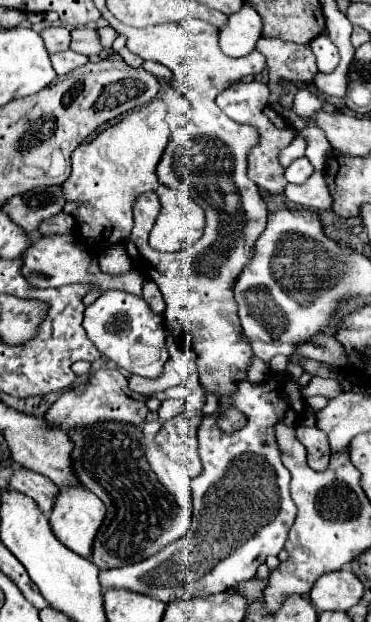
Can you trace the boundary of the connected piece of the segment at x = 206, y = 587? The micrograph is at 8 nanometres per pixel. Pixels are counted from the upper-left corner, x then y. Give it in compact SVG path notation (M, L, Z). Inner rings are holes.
M268 377L258 387L242 381L238 393L220 403L224 407L234 405L242 411L248 417L246 429L226 435L214 425L218 413L204 417L198 431L204 471L192 483L194 519L188 535L150 559L100 571L102 593L108 589L128 589L166 605L176 599L188 601L222 593L232 589L234 583L252 579L256 569L266 561L264 557L278 555L284 549L296 517L296 505L288 489L290 473L280 461L278 443L274 439L274 423L286 419L288 409L298 415L304 413L304 403L292 403L292 395L296 399L300 397L298 385L290 383L290 379Z

